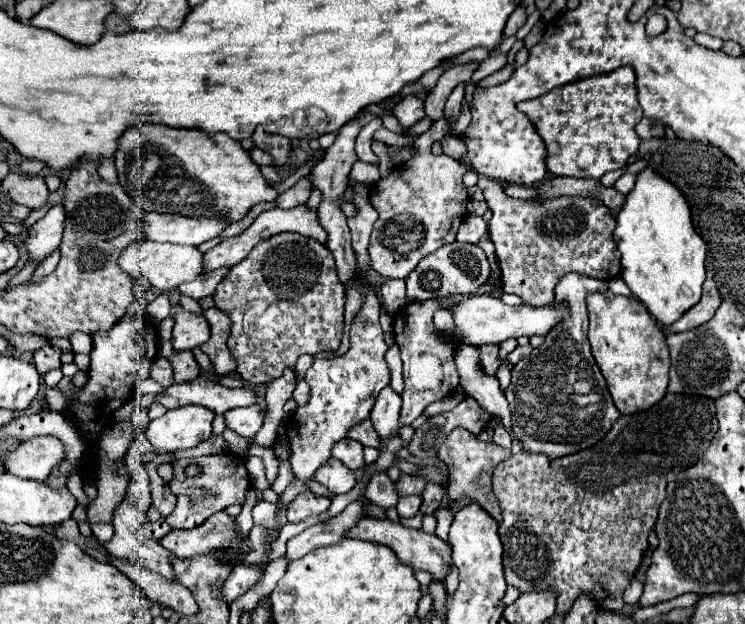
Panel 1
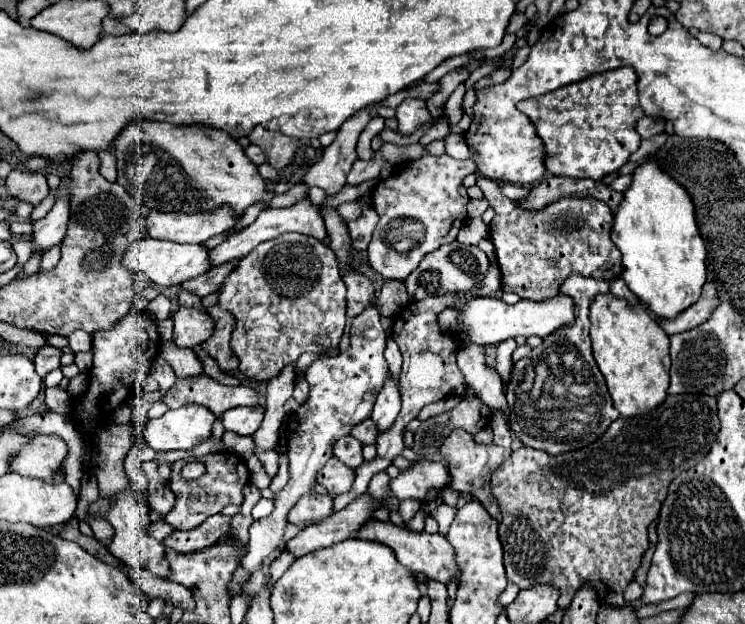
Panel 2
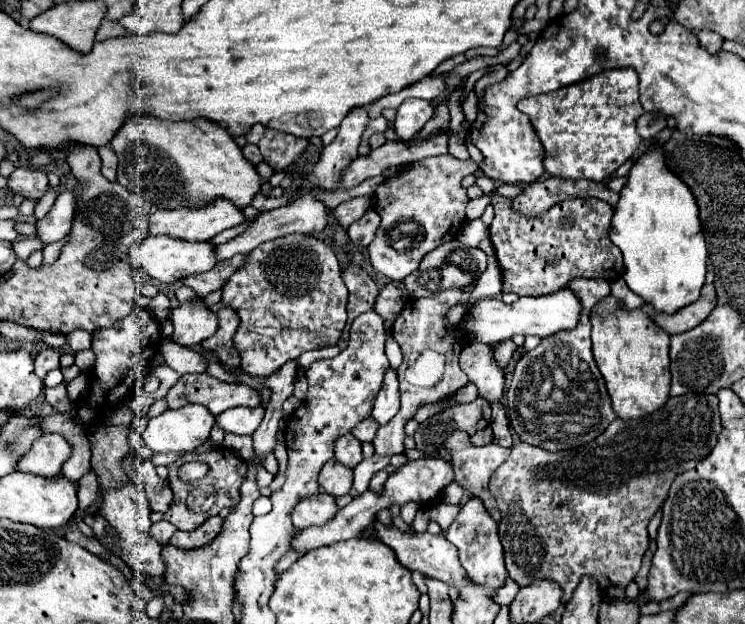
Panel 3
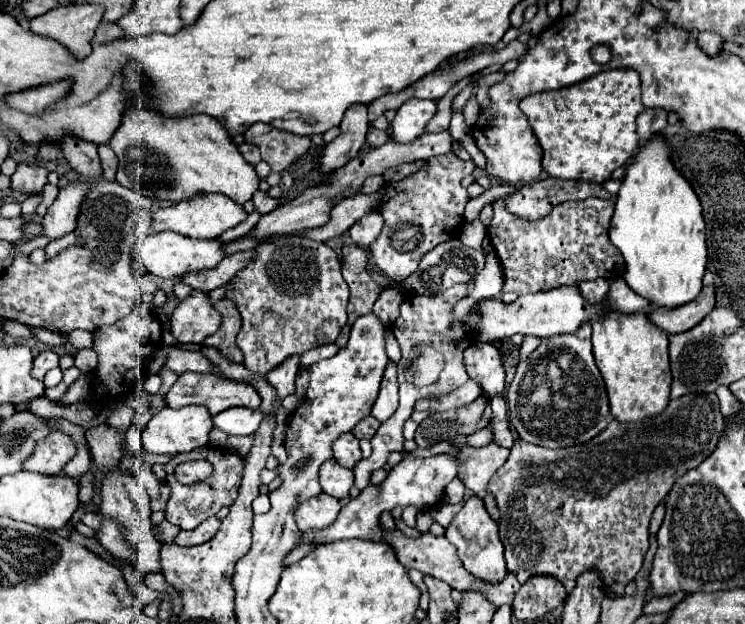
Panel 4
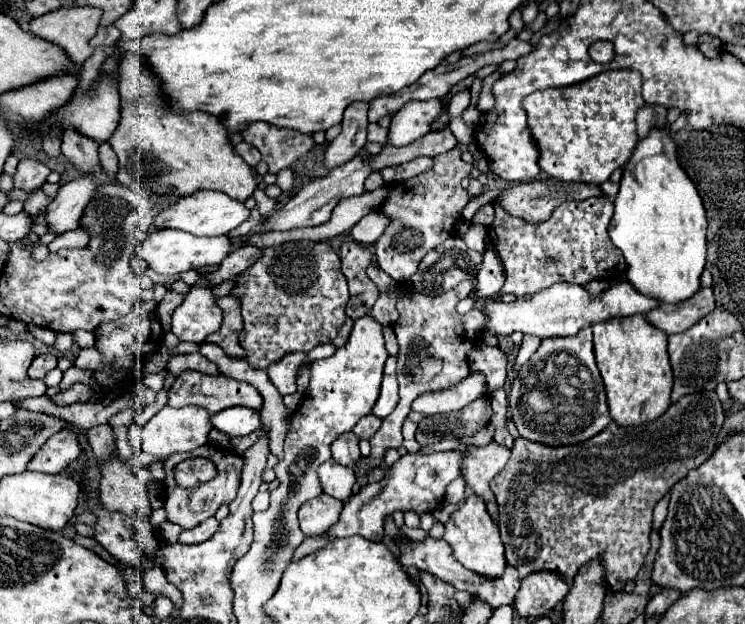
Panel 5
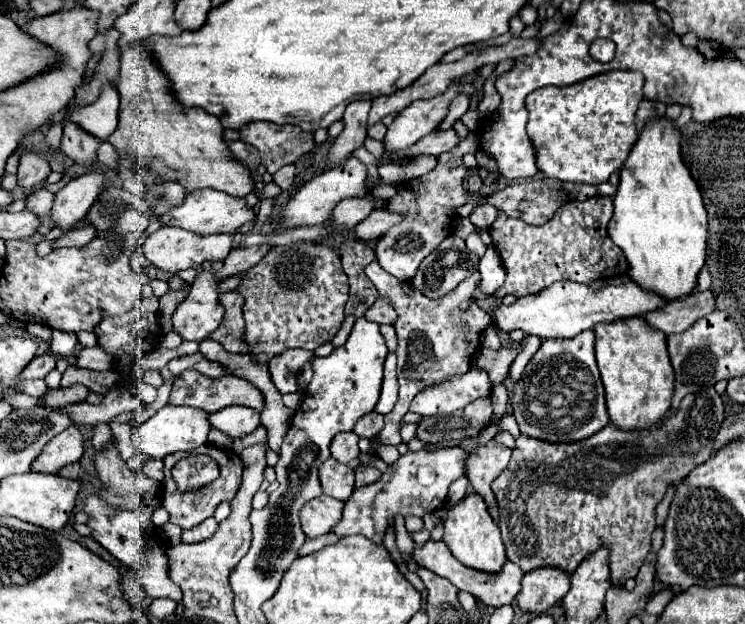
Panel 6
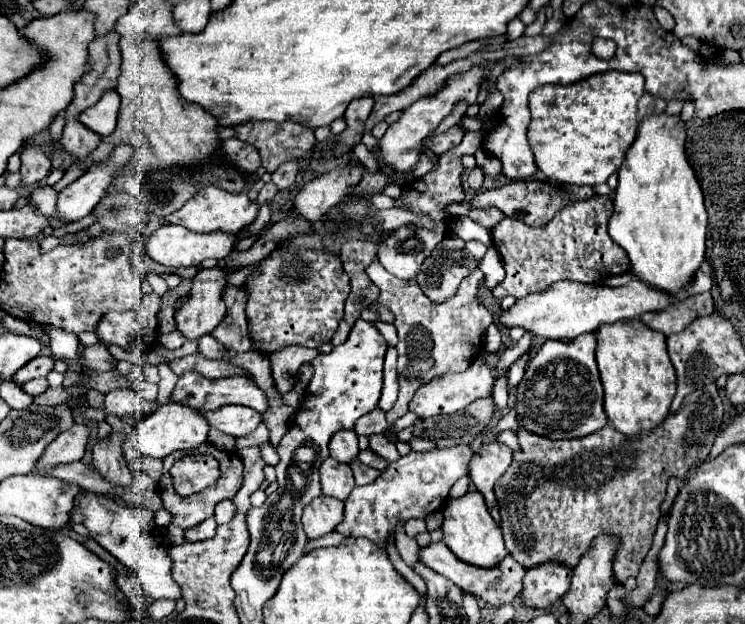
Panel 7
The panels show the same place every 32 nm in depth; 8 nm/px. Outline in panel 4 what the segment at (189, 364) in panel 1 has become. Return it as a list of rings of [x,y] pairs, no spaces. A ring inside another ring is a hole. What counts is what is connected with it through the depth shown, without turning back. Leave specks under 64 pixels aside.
[[[178,346],[166,348],[168,354],[168,362],[166,366],[176,372],[176,374],[184,374],[184,372],[212,372],[212,362],[202,356],[202,352],[184,352],[178,350]]]

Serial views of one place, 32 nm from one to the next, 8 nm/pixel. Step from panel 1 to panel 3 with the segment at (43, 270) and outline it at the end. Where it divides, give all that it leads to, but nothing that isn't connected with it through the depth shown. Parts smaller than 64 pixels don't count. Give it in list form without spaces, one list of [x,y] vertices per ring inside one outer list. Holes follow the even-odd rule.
[[[66,236],[60,241],[46,245],[43,248],[43,265],[53,264],[60,255],[63,246],[68,242],[69,237]]]

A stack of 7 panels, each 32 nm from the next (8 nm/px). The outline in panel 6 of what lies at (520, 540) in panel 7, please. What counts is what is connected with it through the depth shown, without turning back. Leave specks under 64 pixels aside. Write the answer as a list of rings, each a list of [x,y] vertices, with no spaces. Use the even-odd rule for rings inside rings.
[[[704,388],[700,392],[696,392],[694,396],[686,396],[682,402],[680,402],[680,408],[666,414],[658,424],[654,424],[650,430],[636,430],[636,432],[622,432],[618,430],[614,424],[608,424],[604,426],[600,432],[592,434],[590,438],[586,440],[580,440],[580,442],[564,442],[564,444],[554,444],[554,442],[546,442],[546,440],[538,440],[538,438],[532,438],[532,436],[526,436],[526,434],[520,434],[518,440],[516,440],[516,448],[512,452],[512,460],[508,464],[508,468],[494,480],[492,484],[492,490],[496,494],[496,500],[498,500],[498,506],[500,506],[500,530],[502,530],[502,540],[504,540],[504,546],[506,546],[506,556],[520,564],[520,568],[524,572],[530,572],[534,568],[542,568],[542,566],[558,566],[558,568],[564,568],[566,572],[574,572],[576,566],[590,554],[594,552],[600,544],[608,546],[612,552],[610,552],[610,576],[612,576],[612,582],[616,586],[624,584],[628,578],[634,578],[638,574],[638,568],[640,564],[644,562],[646,554],[650,552],[650,536],[652,536],[652,530],[656,530],[656,506],[660,504],[660,500],[664,498],[666,494],[666,488],[670,482],[680,482],[684,480],[690,470],[694,470],[698,464],[706,462],[710,456],[712,456],[712,444],[714,444],[714,438],[716,438],[716,432],[720,430],[720,424],[724,420],[724,402],[722,398],[718,396],[718,392],[712,388]]]

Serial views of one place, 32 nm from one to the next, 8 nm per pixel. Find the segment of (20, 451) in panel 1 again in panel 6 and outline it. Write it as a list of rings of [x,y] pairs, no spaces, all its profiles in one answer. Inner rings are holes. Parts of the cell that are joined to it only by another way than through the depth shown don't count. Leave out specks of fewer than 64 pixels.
[[[72,426],[60,432],[52,442],[44,446],[44,452],[40,454],[40,458],[36,458],[36,464],[32,464],[32,470],[54,474],[56,468],[78,462],[82,454],[84,454],[84,432],[82,428]]]

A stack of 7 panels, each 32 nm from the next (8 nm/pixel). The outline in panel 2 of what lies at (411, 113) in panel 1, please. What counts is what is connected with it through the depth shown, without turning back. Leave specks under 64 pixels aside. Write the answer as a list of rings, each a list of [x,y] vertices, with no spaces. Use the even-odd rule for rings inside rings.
[[[408,98],[396,108],[396,120],[398,120],[398,132],[402,136],[410,136],[416,132],[424,122],[428,122],[430,110],[424,100],[420,98]]]

